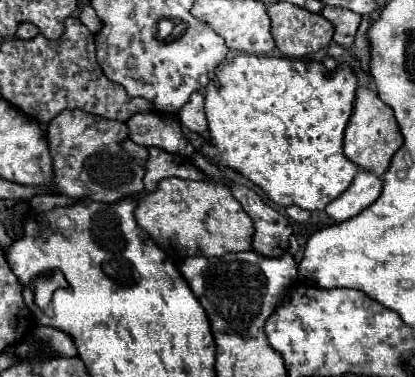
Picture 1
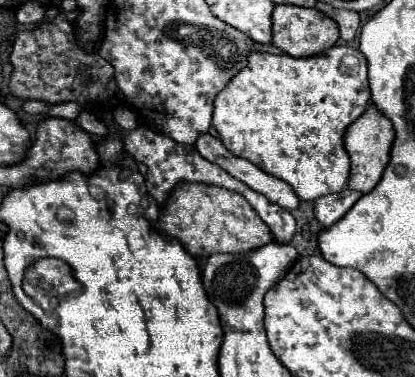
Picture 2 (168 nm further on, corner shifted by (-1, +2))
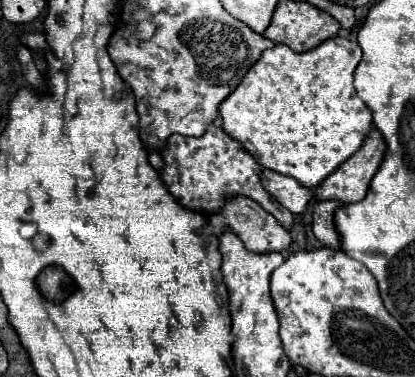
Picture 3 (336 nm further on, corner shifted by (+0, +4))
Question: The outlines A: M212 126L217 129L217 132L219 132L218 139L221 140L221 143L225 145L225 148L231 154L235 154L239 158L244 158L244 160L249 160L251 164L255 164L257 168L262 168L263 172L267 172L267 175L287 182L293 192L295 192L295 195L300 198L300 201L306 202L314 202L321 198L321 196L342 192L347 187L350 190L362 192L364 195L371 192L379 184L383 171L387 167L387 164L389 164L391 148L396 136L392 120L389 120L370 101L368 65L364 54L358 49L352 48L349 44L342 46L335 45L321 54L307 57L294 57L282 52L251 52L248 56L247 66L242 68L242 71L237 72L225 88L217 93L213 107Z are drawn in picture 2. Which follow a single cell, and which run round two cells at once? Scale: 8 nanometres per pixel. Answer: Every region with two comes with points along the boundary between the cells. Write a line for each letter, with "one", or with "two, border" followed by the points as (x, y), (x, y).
A: two, border (370, 102), (346, 128), (342, 138), (342, 144), (349, 161), (348, 186)

